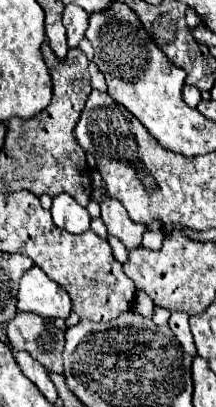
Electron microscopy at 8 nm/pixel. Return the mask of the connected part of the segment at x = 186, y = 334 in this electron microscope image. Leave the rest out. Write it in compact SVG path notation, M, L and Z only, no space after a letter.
M172 312L170 328L172 328L174 336L180 340L180 344L184 346L184 350L188 354L194 354L196 348L194 348L194 340L192 340L192 334L190 334L190 328L188 328L188 316L184 312Z

